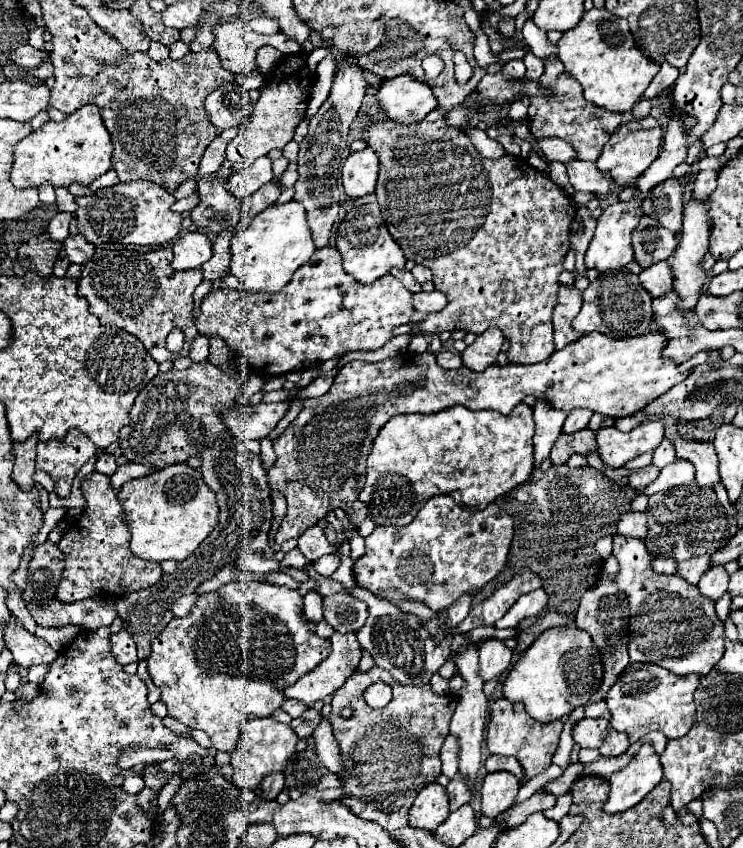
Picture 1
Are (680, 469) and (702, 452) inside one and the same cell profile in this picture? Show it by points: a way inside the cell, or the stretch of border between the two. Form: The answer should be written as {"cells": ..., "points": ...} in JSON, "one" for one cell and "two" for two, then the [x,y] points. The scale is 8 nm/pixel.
{"cells":"two","points":[[677,458],[688,459],[688,461],[691,463],[691,466],[695,467],[695,482]]}

